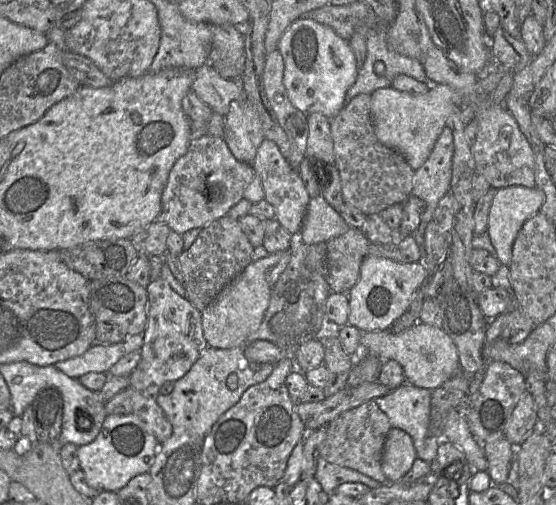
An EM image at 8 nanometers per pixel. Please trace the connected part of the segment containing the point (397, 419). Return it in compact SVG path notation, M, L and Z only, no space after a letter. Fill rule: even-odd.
M404 382L399 387L391 391L389 394L379 396L373 399L378 407L387 415L389 421L393 427L400 428L406 431L413 439L414 446L417 452L417 457L426 462L432 462L437 458L437 450L439 444L449 440L439 440L438 437L433 436L430 433L430 409L431 409L431 391L427 388L422 388L411 384L410 382Z

